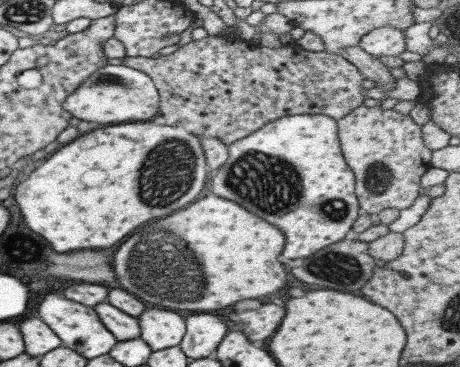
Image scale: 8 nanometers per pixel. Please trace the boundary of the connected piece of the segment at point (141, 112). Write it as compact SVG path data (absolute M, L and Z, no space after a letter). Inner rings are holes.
M104 65L87 76L63 102L64 110L72 117L96 122L96 124L120 124L120 122L144 122L159 112L159 92L146 73L134 67Z

